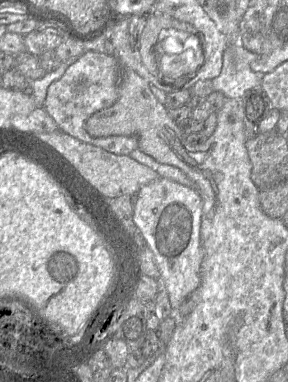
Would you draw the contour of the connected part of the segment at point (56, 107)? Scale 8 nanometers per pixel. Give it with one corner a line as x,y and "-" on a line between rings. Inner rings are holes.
86,51
67,68
60,79
51,83
43,107
63,132
110,153
129,155
138,148
136,136
93,137
85,130
85,122
92,114
112,106
118,99
119,69
120,63
115,55

